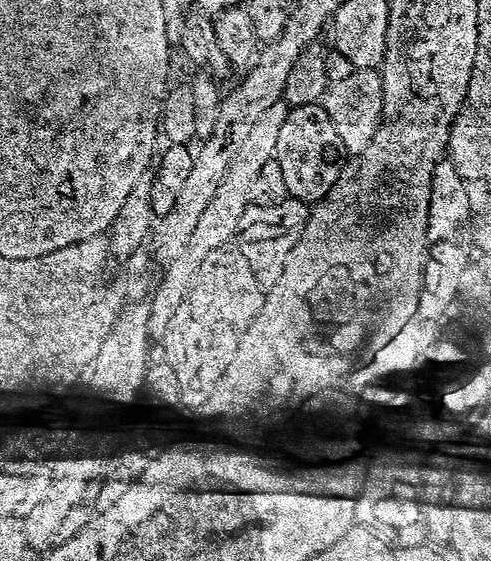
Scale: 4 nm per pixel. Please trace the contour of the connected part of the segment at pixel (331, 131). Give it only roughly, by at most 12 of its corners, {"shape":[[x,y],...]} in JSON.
{"shape":[[323,104],[294,106],[273,165],[286,196],[322,201],[344,164]]}

